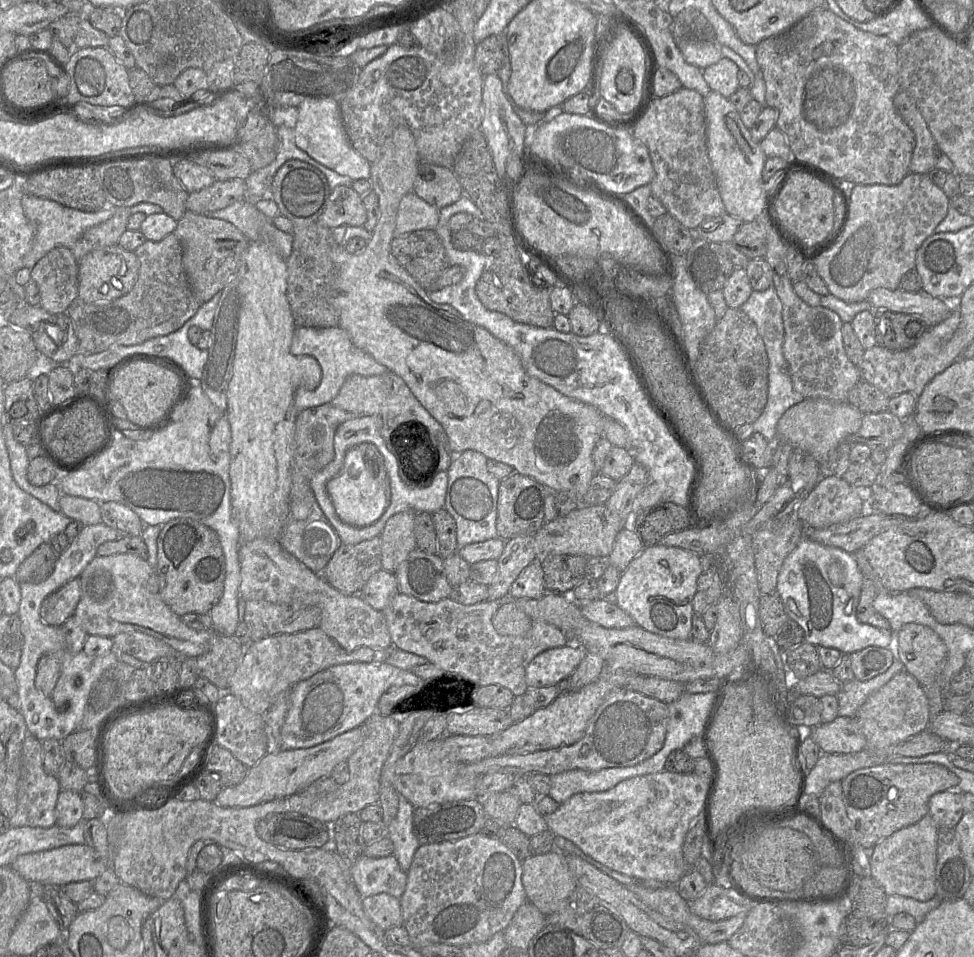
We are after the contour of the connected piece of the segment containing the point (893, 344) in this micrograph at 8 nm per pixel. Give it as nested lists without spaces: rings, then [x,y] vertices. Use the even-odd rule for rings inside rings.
[[[876,310],[874,325],[876,344],[890,351],[912,348],[929,328],[918,315],[890,310]]]

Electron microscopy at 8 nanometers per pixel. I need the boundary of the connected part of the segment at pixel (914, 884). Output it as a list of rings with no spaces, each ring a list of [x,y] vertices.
[[[927,814],[919,822],[904,827],[878,842],[870,857],[870,877],[879,883],[887,895],[899,895],[926,902],[936,895],[935,869],[937,862],[938,827]]]

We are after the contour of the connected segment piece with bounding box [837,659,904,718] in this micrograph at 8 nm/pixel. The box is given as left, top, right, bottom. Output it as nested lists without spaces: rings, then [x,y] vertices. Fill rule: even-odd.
[[[895,659],[884,673],[868,681],[853,679],[843,683],[837,695],[838,715],[849,718],[856,717],[858,710],[867,698],[884,686],[894,675],[902,671],[904,671],[903,663],[899,659]]]

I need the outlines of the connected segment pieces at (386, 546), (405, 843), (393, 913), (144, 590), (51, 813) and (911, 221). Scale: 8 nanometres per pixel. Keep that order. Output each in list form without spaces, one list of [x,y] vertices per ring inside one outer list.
[[[402,511],[391,516],[381,532],[381,568],[395,572],[407,556],[416,549],[414,535],[416,513]]]
[[[400,795],[397,815],[386,826],[386,835],[394,846],[392,855],[405,872],[408,872],[413,856],[420,845],[413,832],[414,810],[415,807]]]
[[[379,893],[362,898],[362,906],[368,918],[381,929],[402,926],[400,899]]]
[[[127,553],[110,556],[96,555],[78,579],[81,596],[73,617],[88,635],[112,638],[122,632],[137,631],[167,643],[181,657],[196,658],[209,651],[213,631],[206,629],[196,631],[182,622],[181,617],[175,614],[162,600],[157,573],[145,559]]]
[[[27,735],[22,747],[17,809],[14,816],[9,820],[10,826],[48,828],[55,825],[56,802],[61,790],[57,776],[50,775],[44,769],[42,741],[32,735]]]
[[[910,172],[897,185],[856,184],[850,194],[850,216],[840,240],[812,261],[829,292],[845,302],[861,302],[876,288],[899,289],[901,278],[915,269],[916,253],[946,217],[950,199],[927,174]]]

